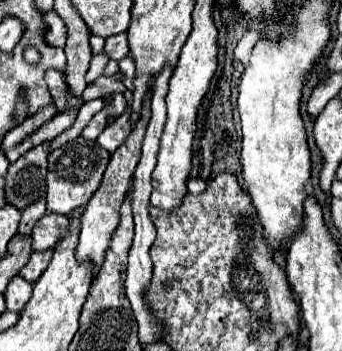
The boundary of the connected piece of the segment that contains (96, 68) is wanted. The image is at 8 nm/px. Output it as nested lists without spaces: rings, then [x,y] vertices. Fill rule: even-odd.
[[[101,52],[101,54],[95,54],[95,56],[93,56],[93,60],[91,60],[91,68],[89,68],[89,72],[87,72],[87,84],[89,84],[89,82],[93,82],[95,78],[99,78],[99,76],[105,72],[107,62],[109,62],[109,58],[107,58],[107,54],[105,54],[105,52]]]

